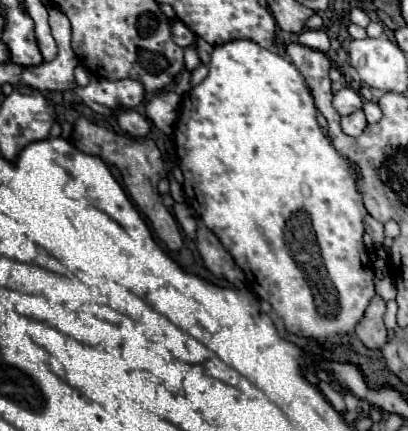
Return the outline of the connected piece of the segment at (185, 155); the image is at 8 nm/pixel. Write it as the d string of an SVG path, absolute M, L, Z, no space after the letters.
M236 40L236 42L226 42L224 46L216 46L212 52L208 76L198 86L194 86L182 100L182 112L176 124L174 144L176 144L180 170L184 174L184 194L186 194L188 206L192 208L196 218L200 218L208 226L208 230L212 230L220 238L220 242L230 252L230 256L234 256L236 264L242 268L242 272L250 280L248 286L254 290L254 294L272 304L272 310L284 320L284 326L288 332L296 336L304 336L304 338L314 338L320 344L328 346L328 350L334 350L338 346L336 340L352 332L356 328L356 322L364 318L364 310L368 308L368 302L374 296L374 272L368 266L368 252L362 242L364 218L368 216L368 210L364 206L362 194L358 192L360 170L356 162L352 162L350 158L344 158L322 132L320 124L316 122L316 106L312 100L312 94L300 70L292 62L280 58L278 54L272 54L266 48L256 46L256 42Z

